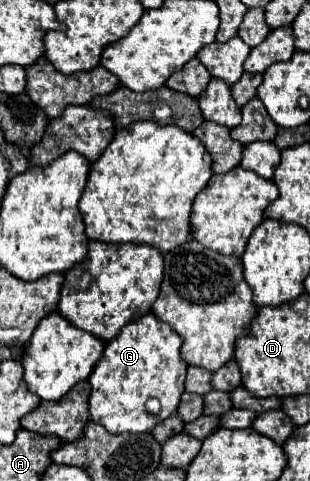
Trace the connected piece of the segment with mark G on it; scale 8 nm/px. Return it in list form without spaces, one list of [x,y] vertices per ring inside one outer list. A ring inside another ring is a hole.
[[[145,314],[143,318],[127,324],[105,346],[107,350],[103,350],[103,358],[97,362],[89,378],[89,412],[93,422],[99,422],[111,434],[141,434],[151,432],[155,424],[175,414],[179,398],[183,394],[183,380],[187,368],[179,354],[179,334],[175,334],[167,324],[159,322],[159,318],[155,318],[153,314]],[[151,396],[161,402],[161,410],[157,416],[145,410],[145,400]]]

